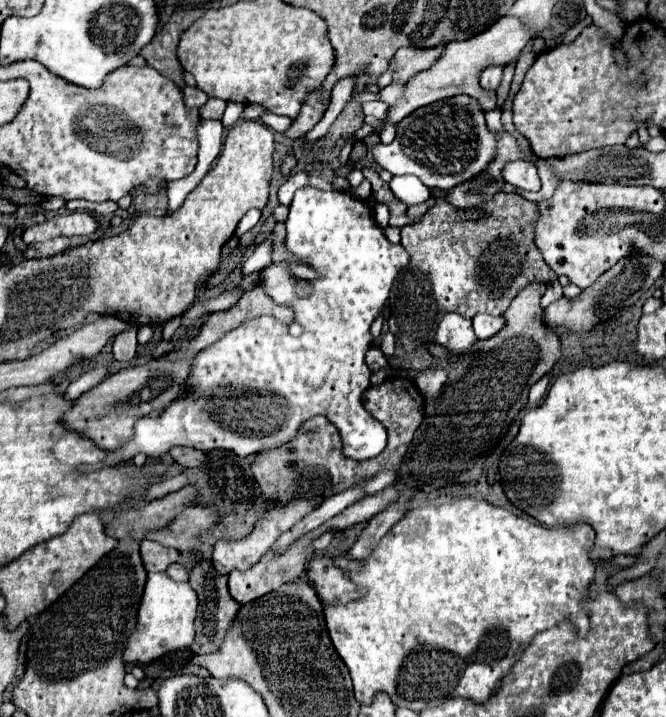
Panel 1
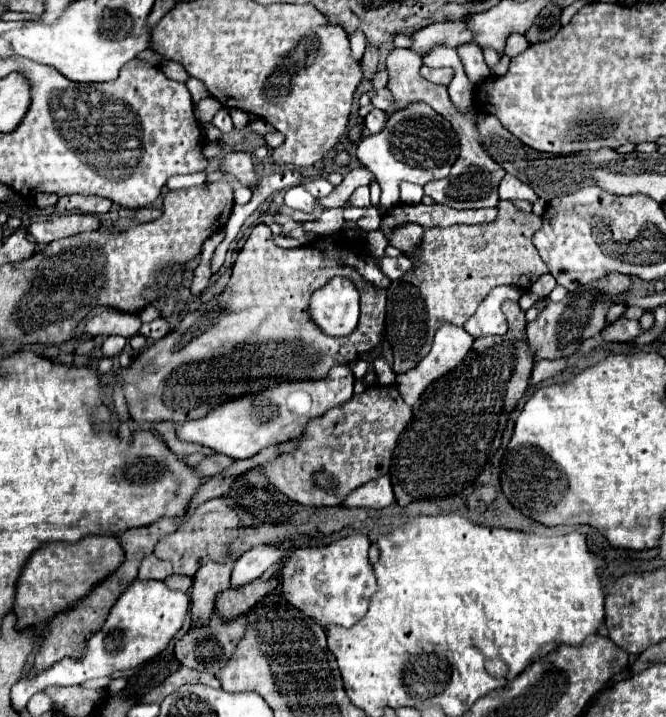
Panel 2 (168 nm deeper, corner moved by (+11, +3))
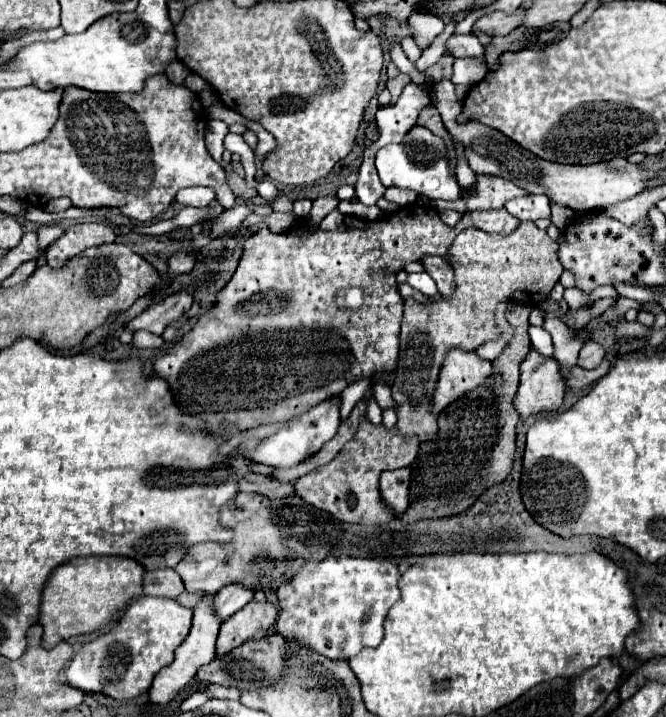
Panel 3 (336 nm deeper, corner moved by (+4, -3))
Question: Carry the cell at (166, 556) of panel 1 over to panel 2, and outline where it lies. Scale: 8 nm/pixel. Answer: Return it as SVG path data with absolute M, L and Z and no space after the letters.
M147 555L141 563L139 569L139 579L157 579L157 581L165 581L167 577L173 575L173 567L169 561L161 561L155 555Z

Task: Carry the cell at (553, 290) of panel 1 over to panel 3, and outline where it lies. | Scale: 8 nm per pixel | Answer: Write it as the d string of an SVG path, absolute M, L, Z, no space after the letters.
M540 325L540 327L530 327L530 339L536 351L540 351L542 355L552 357L552 335Z

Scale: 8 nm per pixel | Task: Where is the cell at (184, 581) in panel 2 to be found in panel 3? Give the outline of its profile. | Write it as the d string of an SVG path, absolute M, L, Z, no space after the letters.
M184 591L182 595L178 595L176 597L176 601L180 603L180 605L184 605L184 607L196 607L196 603L200 603L200 599L202 599L202 595L196 591L196 593L190 593L190 591Z

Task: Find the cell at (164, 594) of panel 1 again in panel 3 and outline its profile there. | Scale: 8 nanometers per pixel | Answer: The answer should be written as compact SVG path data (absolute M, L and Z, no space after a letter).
M142 595L134 601L122 619L108 631L94 637L74 653L64 671L66 683L90 693L106 693L114 699L126 701L144 693L154 675L172 663L176 647L186 639L192 625L192 609L166 597Z

